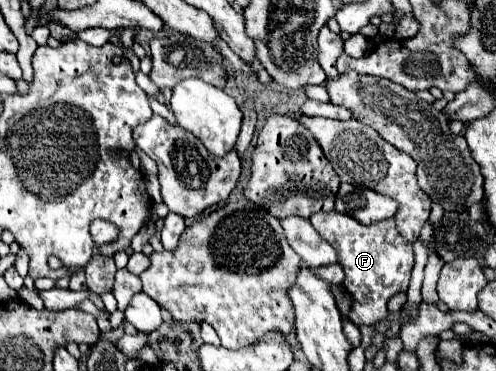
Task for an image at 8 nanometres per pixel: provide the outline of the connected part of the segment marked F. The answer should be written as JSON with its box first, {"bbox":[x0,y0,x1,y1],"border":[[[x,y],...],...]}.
{"bbox":[311,212,413,326],"border":[[[319,212],[313,214],[311,218],[313,228],[319,232],[321,238],[325,238],[337,252],[337,262],[341,264],[343,272],[345,272],[345,280],[343,280],[343,288],[351,294],[351,310],[349,310],[349,320],[357,326],[373,326],[377,322],[381,322],[387,316],[387,302],[391,296],[399,294],[399,292],[407,292],[409,288],[409,278],[411,278],[411,270],[413,270],[413,248],[411,242],[407,242],[397,226],[395,226],[395,218],[387,218],[383,222],[375,222],[375,224],[361,224],[355,218],[347,216],[347,214],[339,214],[339,212]]]}

